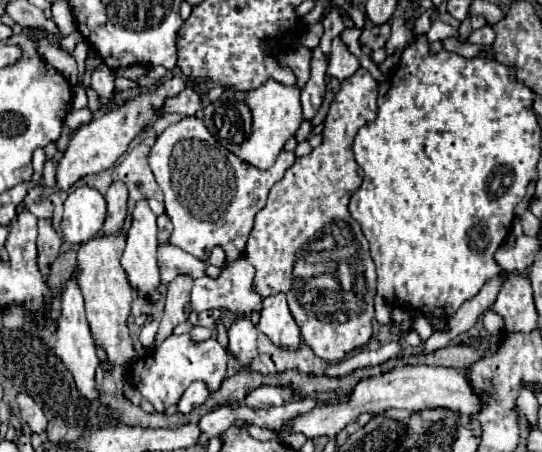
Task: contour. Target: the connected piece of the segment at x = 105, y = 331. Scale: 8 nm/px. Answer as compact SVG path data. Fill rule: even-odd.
M100 233L98 237L90 239L88 243L84 243L78 249L78 267L80 267L78 285L80 285L84 301L86 301L86 317L88 317L94 341L100 343L108 353L108 361L104 363L106 369L110 369L112 365L130 365L132 361L138 359L138 355L132 347L128 327L126 327L134 291L128 285L126 273L120 265L124 247L126 247L126 235Z

